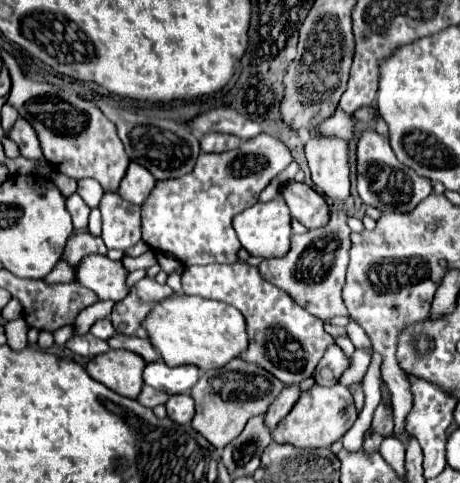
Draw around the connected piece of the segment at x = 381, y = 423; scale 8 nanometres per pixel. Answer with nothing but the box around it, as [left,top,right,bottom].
[372,398,394,436]

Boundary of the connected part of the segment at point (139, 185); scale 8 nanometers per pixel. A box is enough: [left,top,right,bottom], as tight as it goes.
[118,162,156,206]

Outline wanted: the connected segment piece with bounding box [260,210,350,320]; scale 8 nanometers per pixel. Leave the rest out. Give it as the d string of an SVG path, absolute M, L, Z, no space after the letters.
M332 210L326 226L308 230L306 234L294 234L292 248L286 256L264 260L260 264L260 272L266 280L288 292L300 306L304 306L320 320L348 316L346 306L342 302L342 286L350 252L350 228L346 224L348 218L350 216L346 210Z

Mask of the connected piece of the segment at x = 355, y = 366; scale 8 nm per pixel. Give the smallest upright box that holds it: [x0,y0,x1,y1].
[339,348,371,387]

